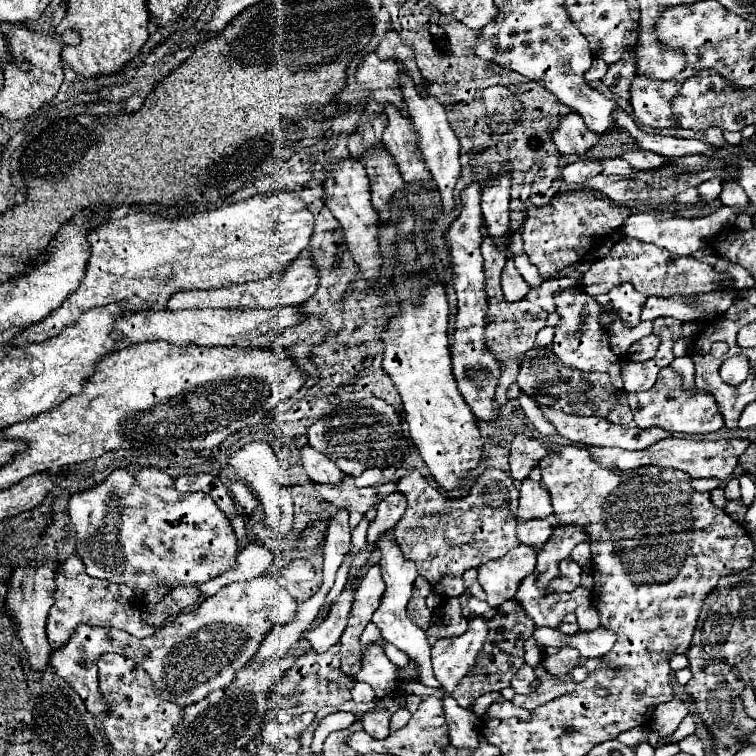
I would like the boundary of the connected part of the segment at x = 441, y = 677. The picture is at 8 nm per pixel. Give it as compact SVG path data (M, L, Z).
M482 616L468 620L468 630L462 636L442 638L432 648L432 668L434 676L446 692L474 668L478 648L488 636L488 620Z

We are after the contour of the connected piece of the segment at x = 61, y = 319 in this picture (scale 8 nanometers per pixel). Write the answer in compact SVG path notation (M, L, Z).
M286 190L282 194L252 196L218 210L176 220L164 220L150 212L130 212L120 220L106 218L88 234L90 258L78 290L44 320L22 330L14 338L14 346L44 342L64 326L74 324L82 312L120 304L132 296L138 296L146 304L146 310L164 310L170 294L178 290L218 288L280 274L306 250L312 228L312 212L306 210L300 198Z

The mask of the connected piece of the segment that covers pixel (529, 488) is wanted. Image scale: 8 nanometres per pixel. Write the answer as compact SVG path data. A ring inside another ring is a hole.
M524 480L520 488L520 506L518 506L518 524L524 524L528 520L544 520L552 514L550 494L546 488L532 480Z

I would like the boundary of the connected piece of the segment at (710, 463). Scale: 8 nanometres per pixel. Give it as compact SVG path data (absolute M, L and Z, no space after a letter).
M664 438L644 450L622 450L622 448L590 448L594 458L602 466L620 466L622 470L634 470L646 464L654 464L660 468L674 468L684 470L692 478L718 478L724 480L732 476L740 454L746 450L748 442L734 438L734 440L690 440L690 438Z

